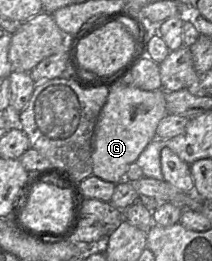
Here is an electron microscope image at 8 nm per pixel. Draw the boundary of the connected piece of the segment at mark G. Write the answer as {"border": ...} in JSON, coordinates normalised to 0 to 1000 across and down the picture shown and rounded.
{"border":[[[571,318],[514,337],[500,395],[458,452],[434,529],[434,670],[538,705],[590,686],[608,636],[736,521],[750,467],[792,437],[769,341],[684,349]]]}

